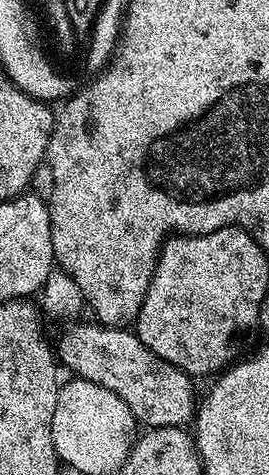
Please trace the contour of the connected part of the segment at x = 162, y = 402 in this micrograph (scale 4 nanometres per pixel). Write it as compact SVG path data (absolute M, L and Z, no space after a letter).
M75 321L59 335L59 347L57 343L57 359L64 368L71 370L72 376L80 379L88 379L121 397L125 405L133 413L133 417L144 428L152 427L183 427L190 424L197 414L197 397L195 401L195 387L192 376L175 367L169 361L157 357L148 349L135 334L134 330L122 327L105 327L98 321L83 323Z

